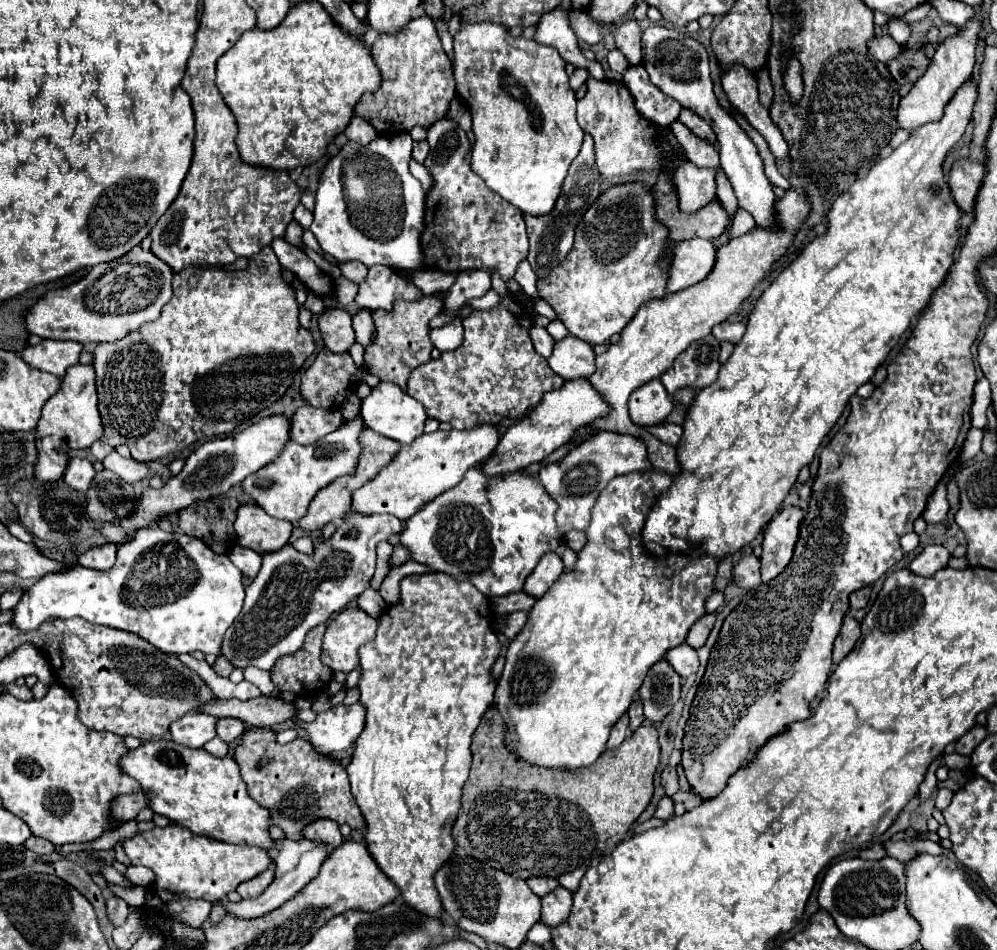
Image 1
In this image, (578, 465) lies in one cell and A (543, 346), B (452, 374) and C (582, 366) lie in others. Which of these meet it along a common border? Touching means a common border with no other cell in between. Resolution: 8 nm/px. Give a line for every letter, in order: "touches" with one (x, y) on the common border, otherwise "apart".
A: apart
B: apart
C: apart

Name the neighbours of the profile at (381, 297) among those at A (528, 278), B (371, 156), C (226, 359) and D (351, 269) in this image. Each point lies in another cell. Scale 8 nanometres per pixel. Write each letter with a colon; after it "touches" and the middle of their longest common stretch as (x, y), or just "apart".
A: apart
B: touches (388, 266)
C: apart
D: touches (364, 277)

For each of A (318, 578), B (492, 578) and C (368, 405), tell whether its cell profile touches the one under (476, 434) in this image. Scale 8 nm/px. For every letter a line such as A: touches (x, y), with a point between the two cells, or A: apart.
A: touches (377, 512)
B: touches (442, 492)
C: touches (413, 440)

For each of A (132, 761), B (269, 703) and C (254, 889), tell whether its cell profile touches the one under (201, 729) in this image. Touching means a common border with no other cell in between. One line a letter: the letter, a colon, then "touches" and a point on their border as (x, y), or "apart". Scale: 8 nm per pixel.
A: touches (183, 744)
B: touches (210, 714)
C: apart

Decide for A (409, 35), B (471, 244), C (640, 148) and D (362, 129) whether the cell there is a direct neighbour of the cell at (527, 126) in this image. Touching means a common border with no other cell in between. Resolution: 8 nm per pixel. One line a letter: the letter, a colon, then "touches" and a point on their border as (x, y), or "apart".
A: touches (453, 78)
B: touches (489, 187)
C: touches (577, 118)
D: apart

